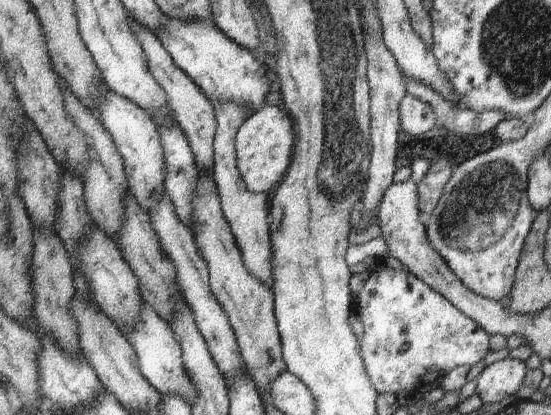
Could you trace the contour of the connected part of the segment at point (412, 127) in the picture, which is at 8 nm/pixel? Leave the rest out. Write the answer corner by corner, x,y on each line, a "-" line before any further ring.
405,95
400,106
401,128
409,134
421,136
437,126
433,107
413,95

